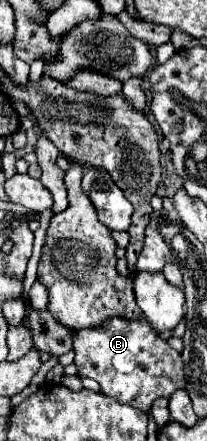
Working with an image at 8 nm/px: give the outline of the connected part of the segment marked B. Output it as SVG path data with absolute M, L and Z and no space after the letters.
M142 315L138 321L112 317L94 329L73 332L72 341L78 375L98 381L100 391L118 399L120 403L150 411L156 399L170 399L174 391L184 389L186 385L180 353L174 351L168 341L160 339L160 335L150 329L150 323Z

